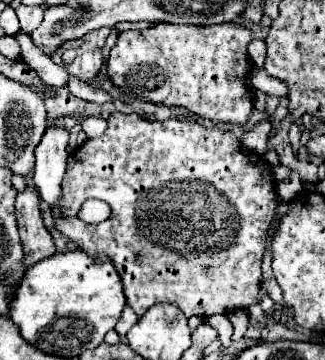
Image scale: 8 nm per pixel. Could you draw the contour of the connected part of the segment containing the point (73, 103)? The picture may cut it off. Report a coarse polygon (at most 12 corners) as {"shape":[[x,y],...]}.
{"shape":[[67,87],[45,99],[49,121],[79,117],[87,103],[73,97]]}

